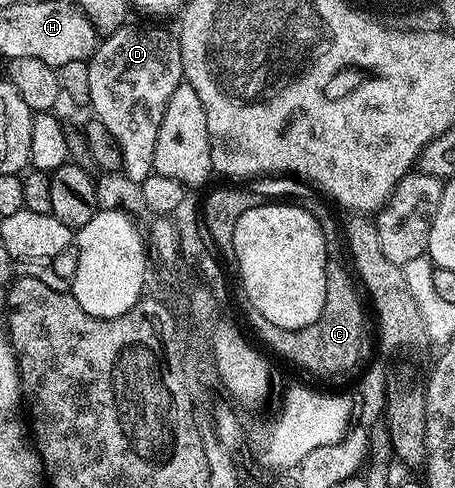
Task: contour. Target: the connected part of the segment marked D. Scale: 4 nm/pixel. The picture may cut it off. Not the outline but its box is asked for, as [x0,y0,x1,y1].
[89,25,183,185]

